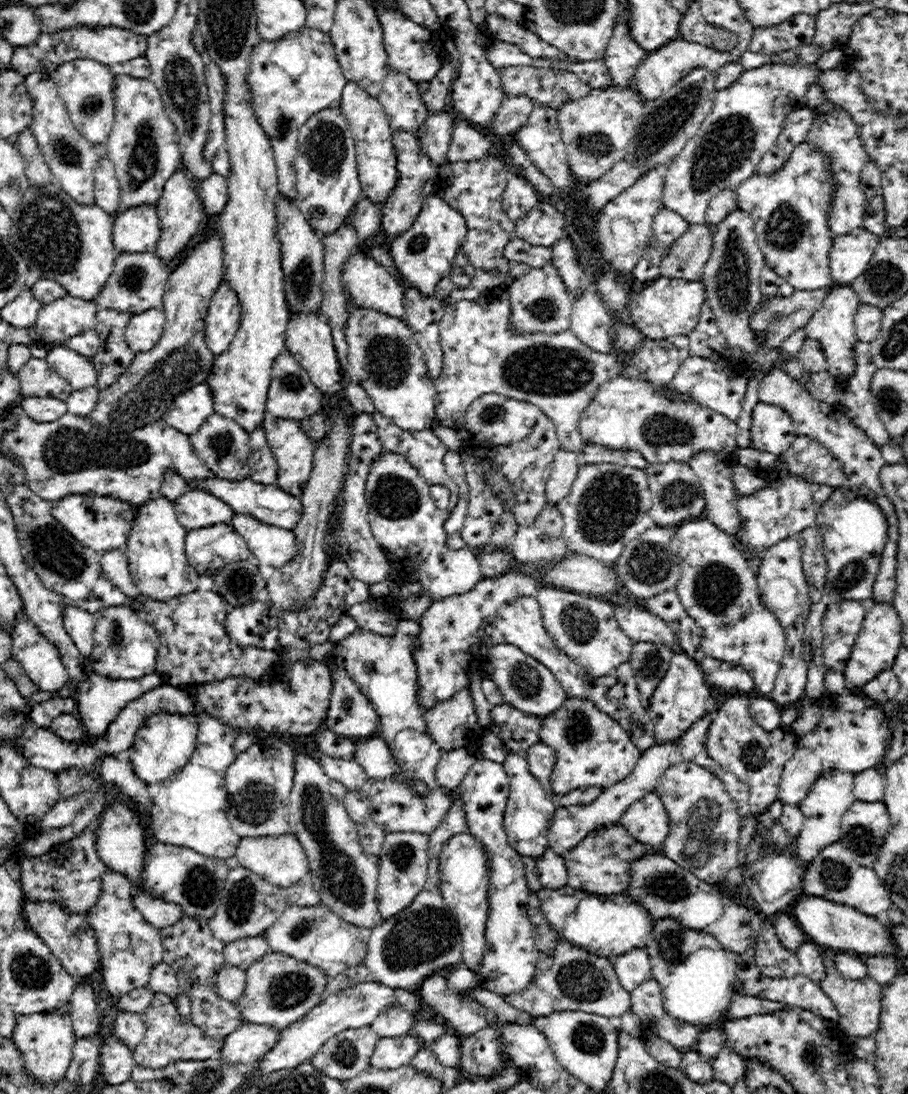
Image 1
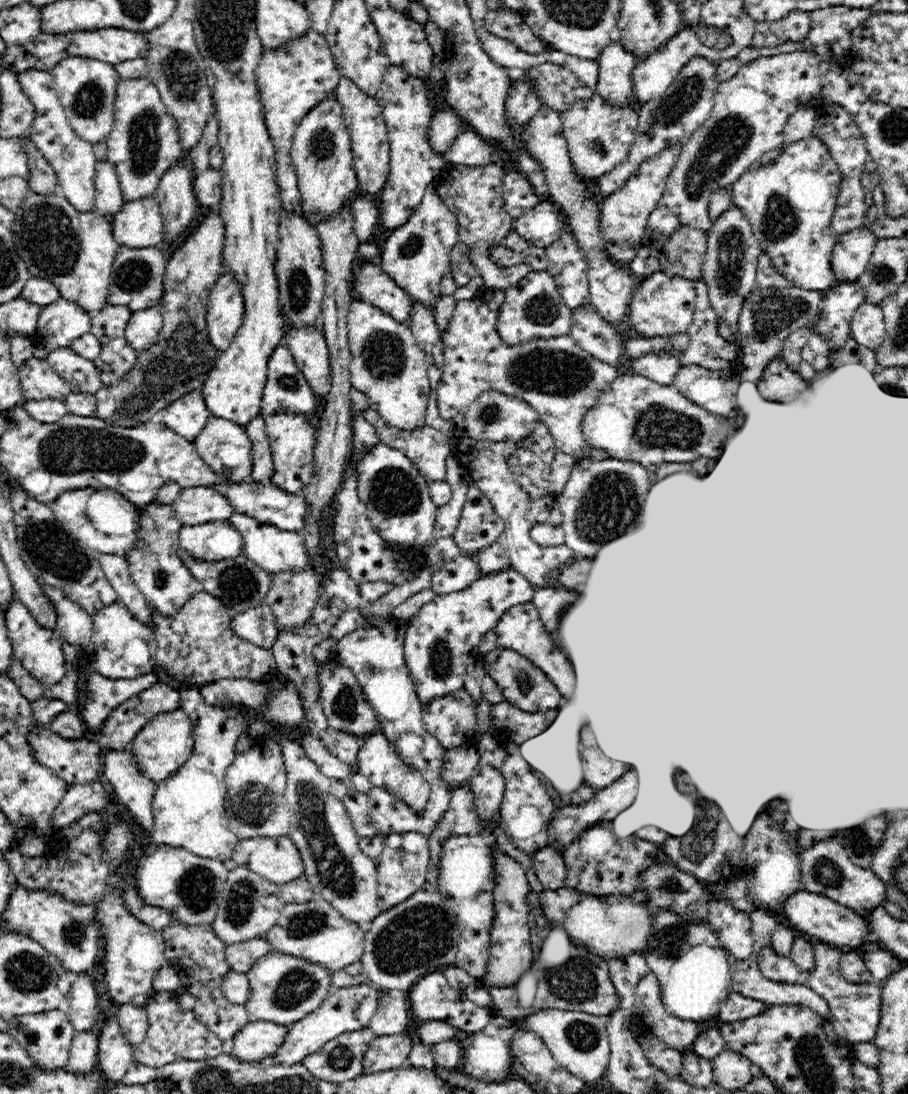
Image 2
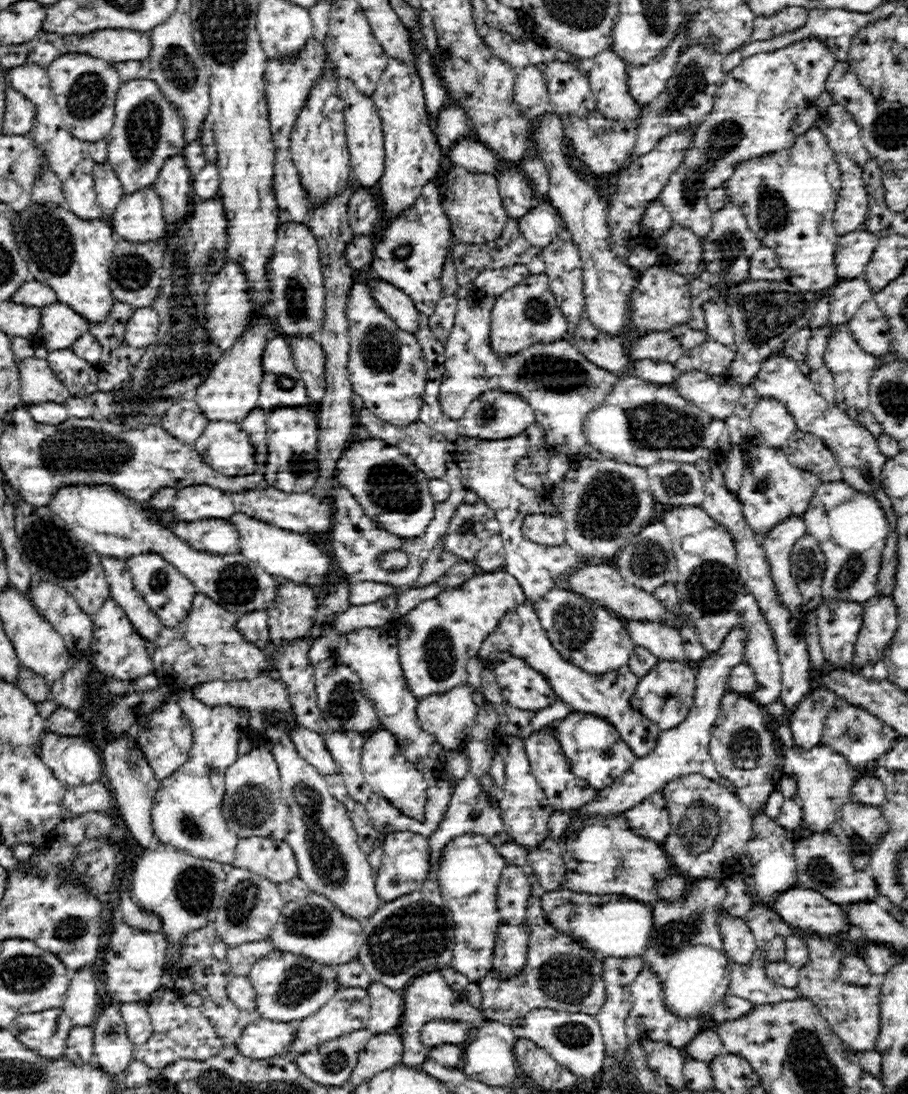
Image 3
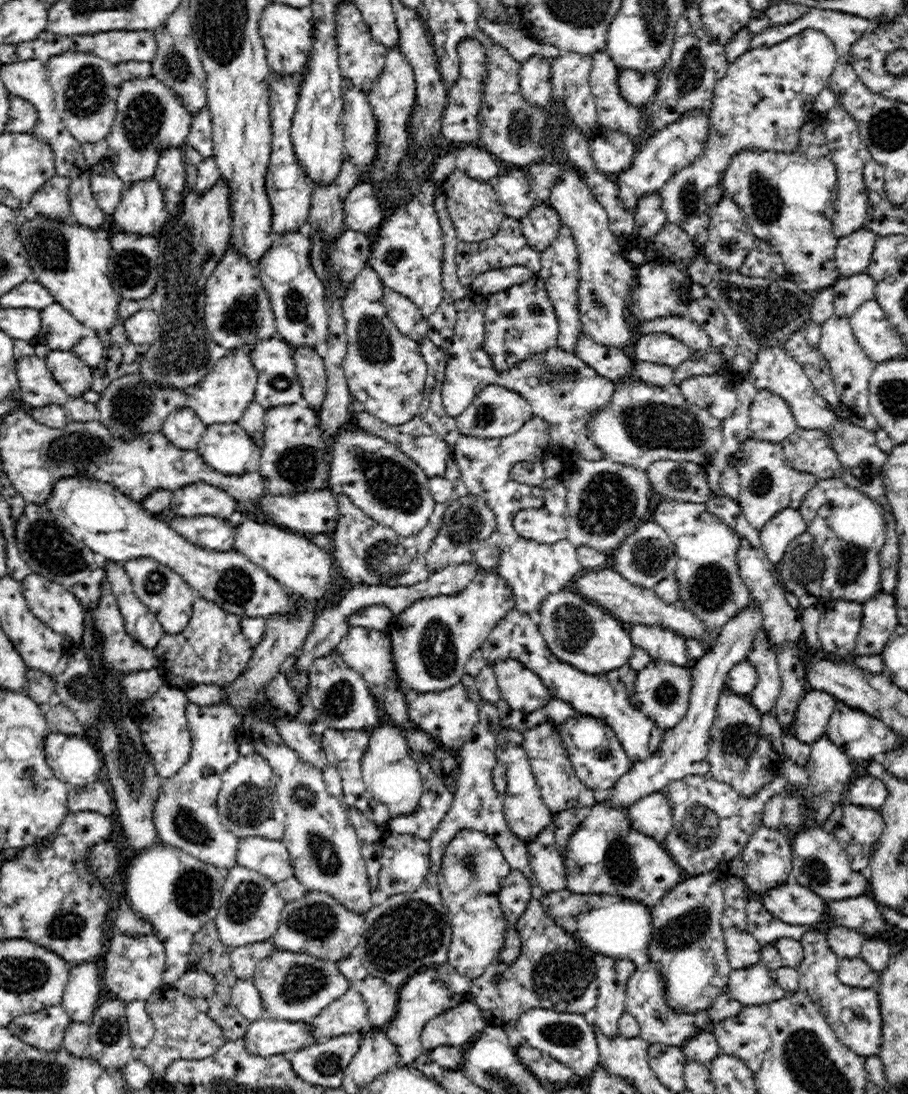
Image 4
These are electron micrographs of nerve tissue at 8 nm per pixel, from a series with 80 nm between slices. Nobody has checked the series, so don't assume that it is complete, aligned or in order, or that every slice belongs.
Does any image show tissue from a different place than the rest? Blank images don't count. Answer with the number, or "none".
none

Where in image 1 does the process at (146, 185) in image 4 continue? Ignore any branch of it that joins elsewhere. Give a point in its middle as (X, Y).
(137, 229)

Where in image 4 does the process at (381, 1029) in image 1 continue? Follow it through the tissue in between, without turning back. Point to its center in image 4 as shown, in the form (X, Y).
(381, 998)

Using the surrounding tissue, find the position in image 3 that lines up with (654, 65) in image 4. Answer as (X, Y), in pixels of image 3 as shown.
(654, 65)

